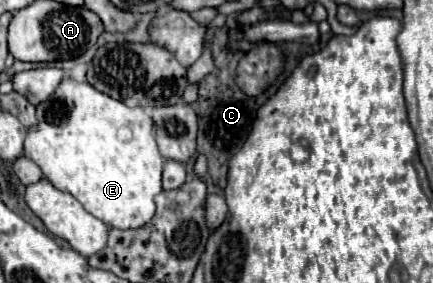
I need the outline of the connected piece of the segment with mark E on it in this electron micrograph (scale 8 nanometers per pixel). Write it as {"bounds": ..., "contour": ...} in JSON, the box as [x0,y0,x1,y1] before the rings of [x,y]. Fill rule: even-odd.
{"bounds":[25,78,165,230],"contour":[[[63,78],[61,84],[57,86],[55,94],[53,94],[49,100],[37,104],[37,126],[33,126],[33,128],[27,130],[25,156],[27,156],[29,160],[33,160],[33,162],[41,168],[43,176],[45,176],[55,188],[73,194],[73,196],[85,206],[87,212],[91,212],[95,218],[103,220],[109,228],[121,228],[121,230],[139,228],[141,224],[147,224],[147,222],[153,218],[153,212],[155,212],[155,202],[153,202],[153,198],[163,190],[163,188],[161,188],[161,172],[163,172],[165,158],[159,154],[155,136],[153,136],[153,120],[151,120],[149,112],[147,112],[145,108],[141,108],[141,106],[133,106],[133,108],[131,108],[131,106],[125,106],[123,102],[119,102],[119,100],[115,100],[115,98],[99,92],[97,88],[93,88],[89,82],[77,82],[75,78]]]}

